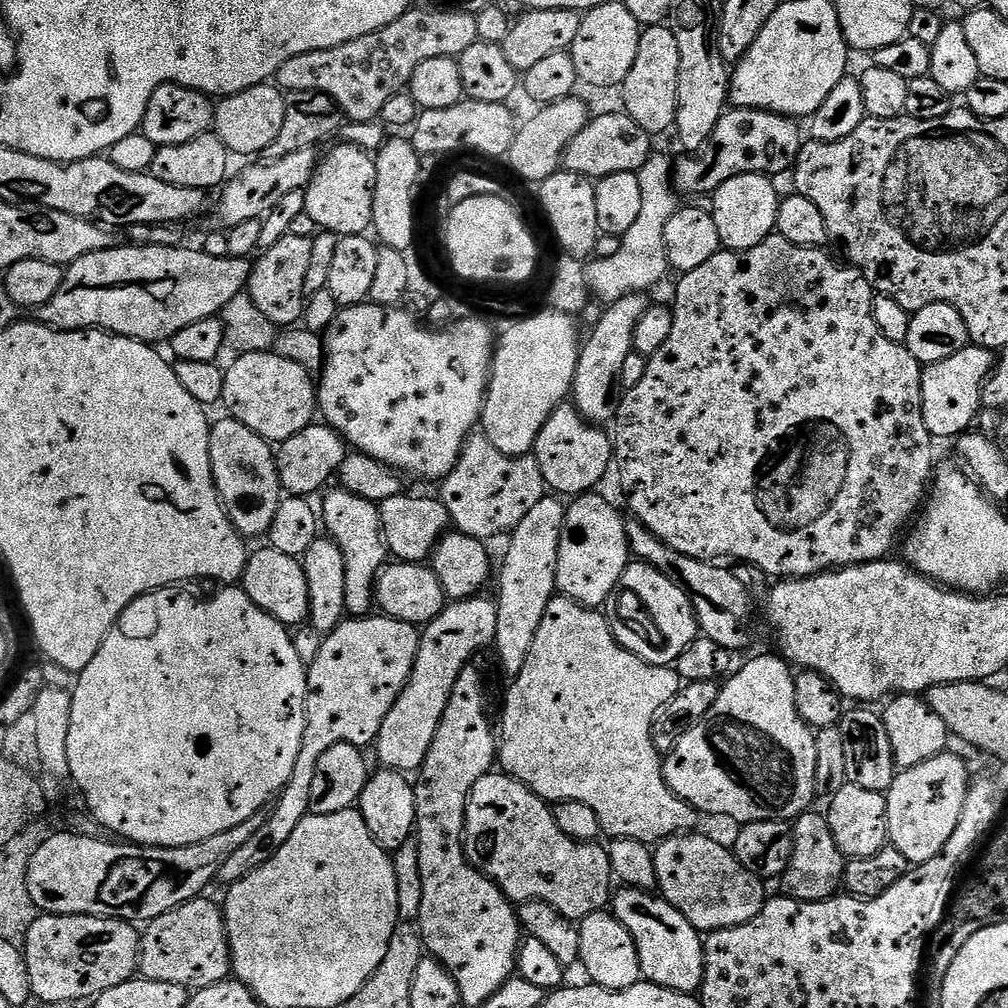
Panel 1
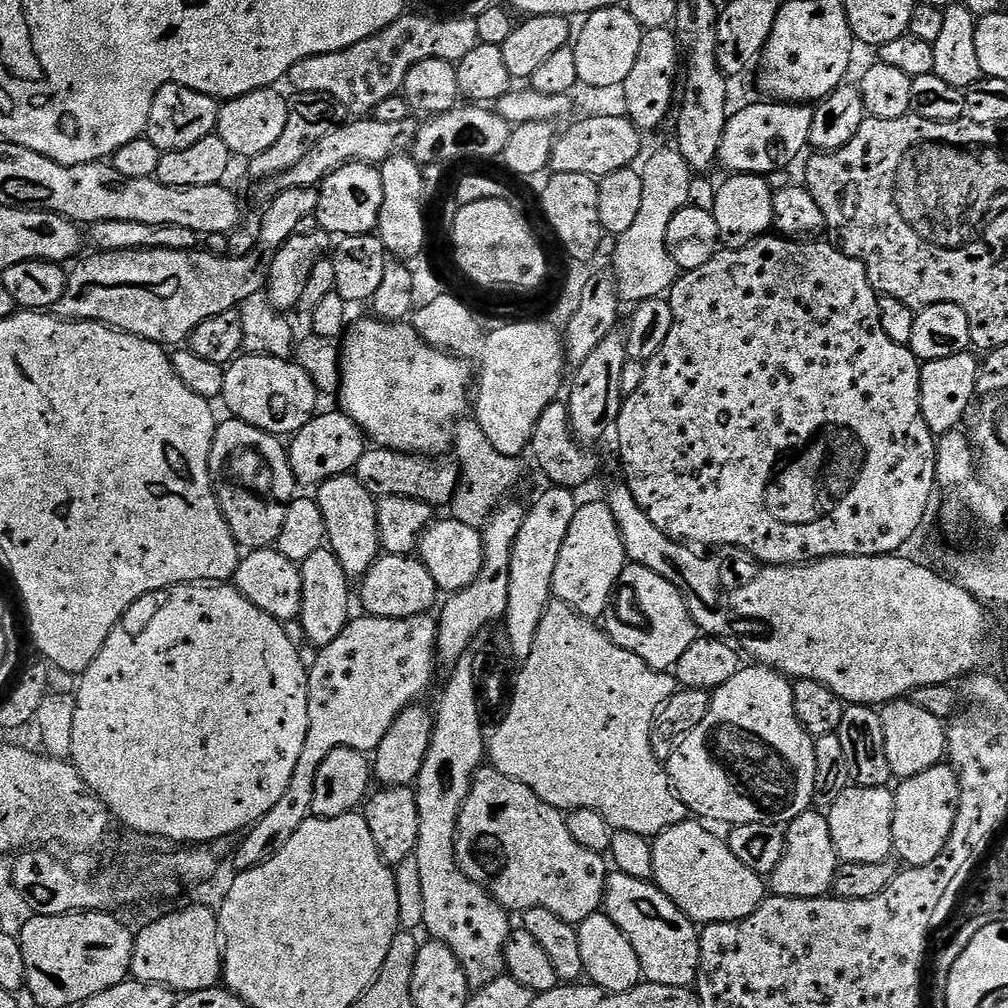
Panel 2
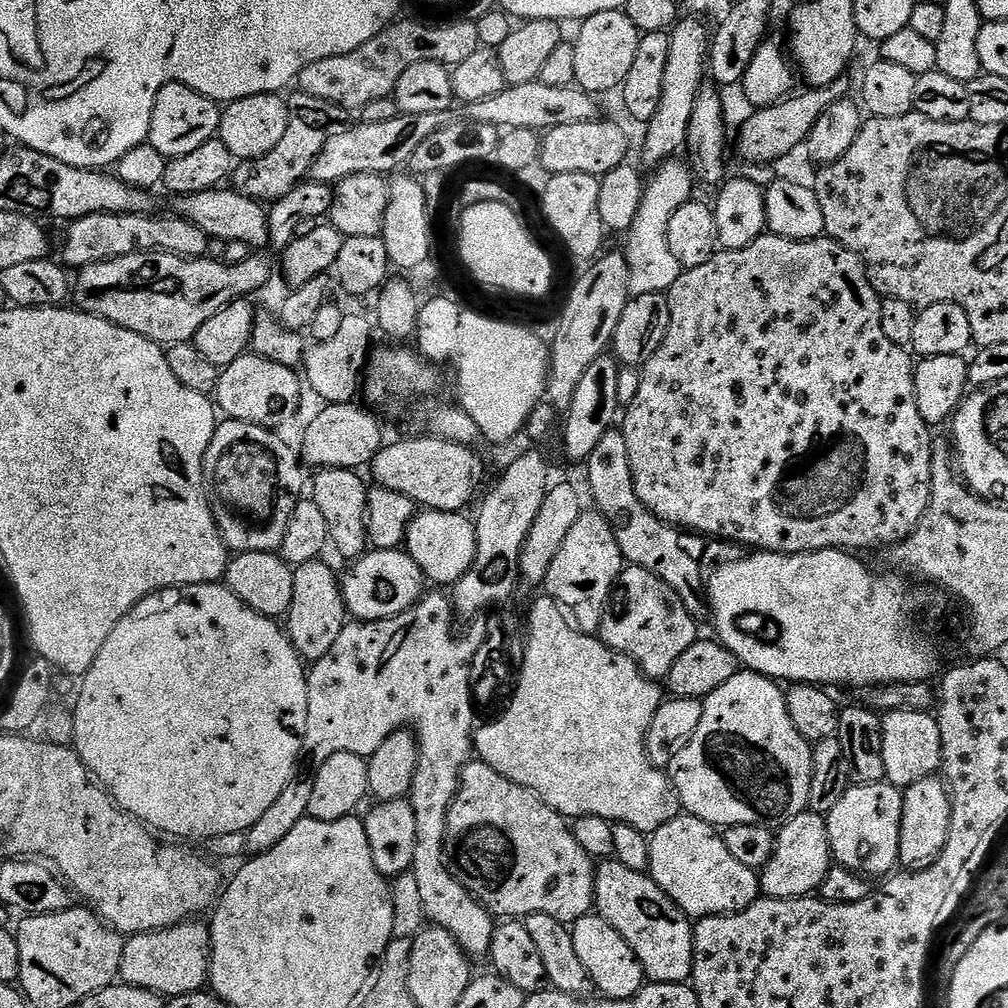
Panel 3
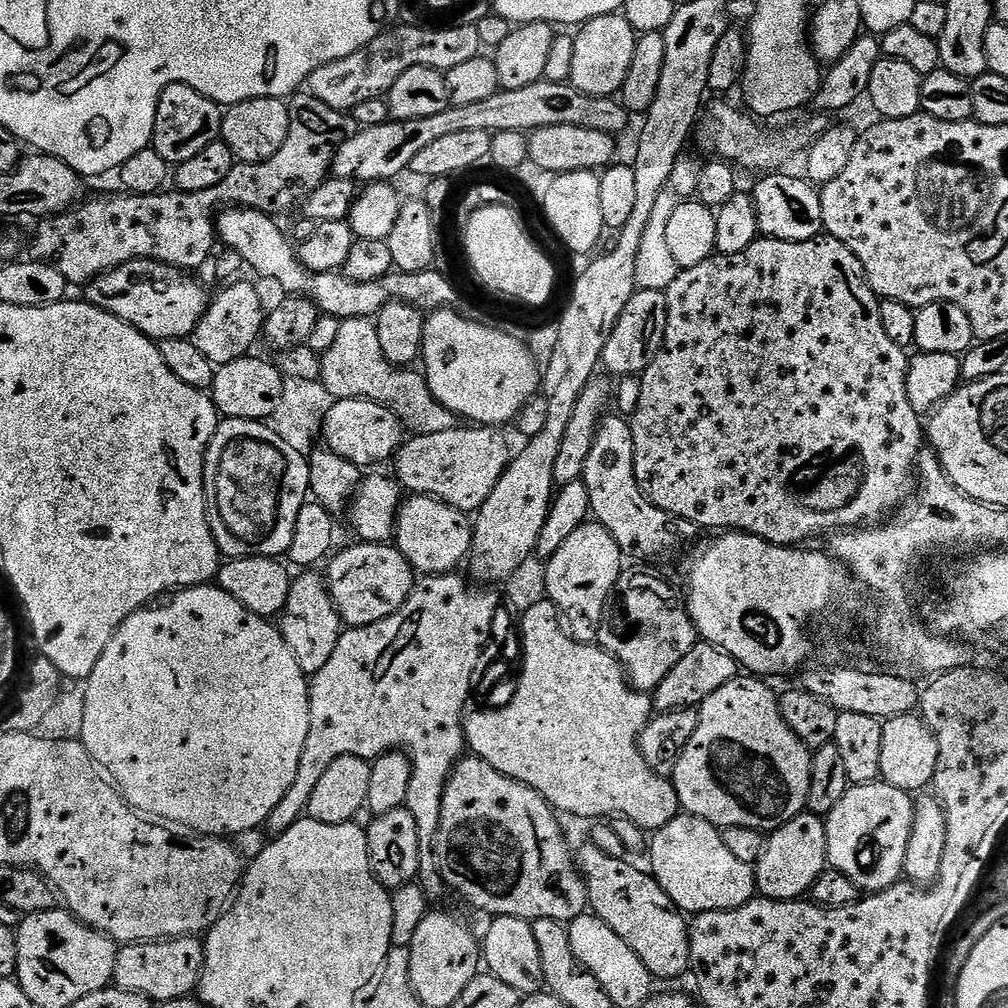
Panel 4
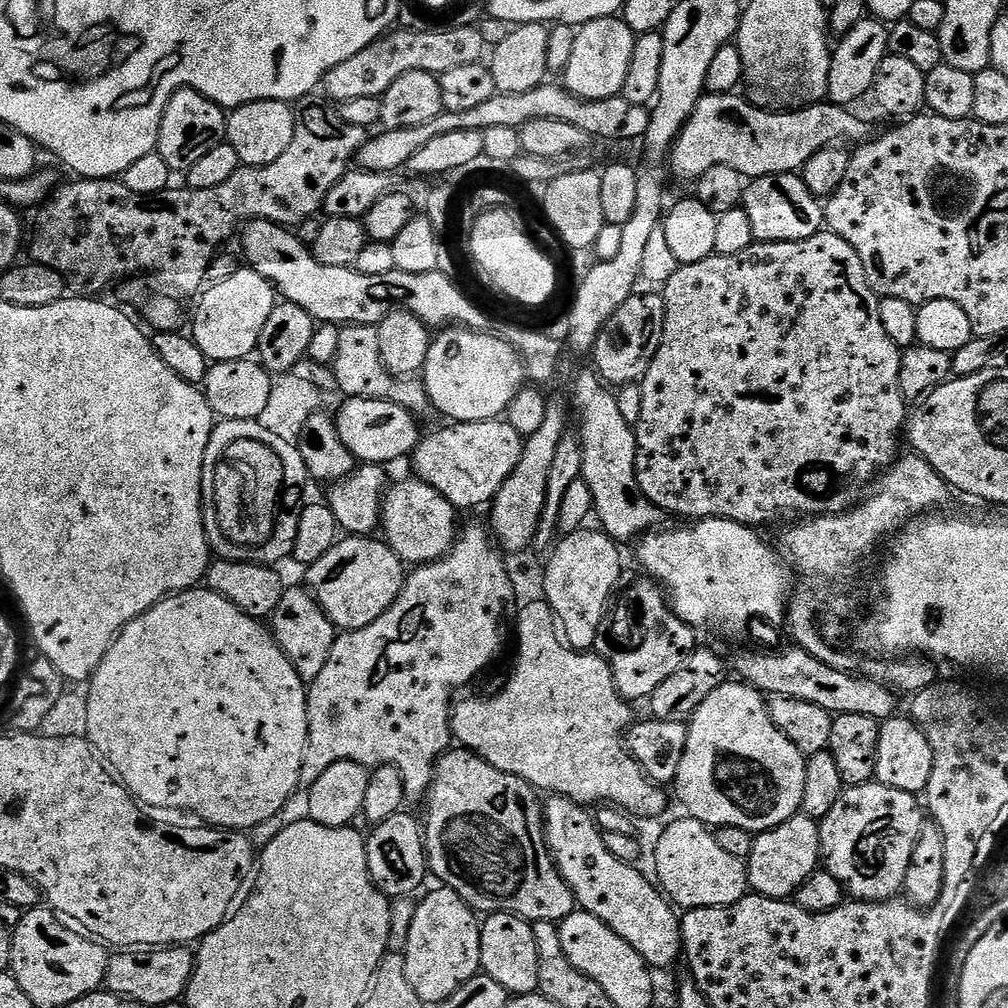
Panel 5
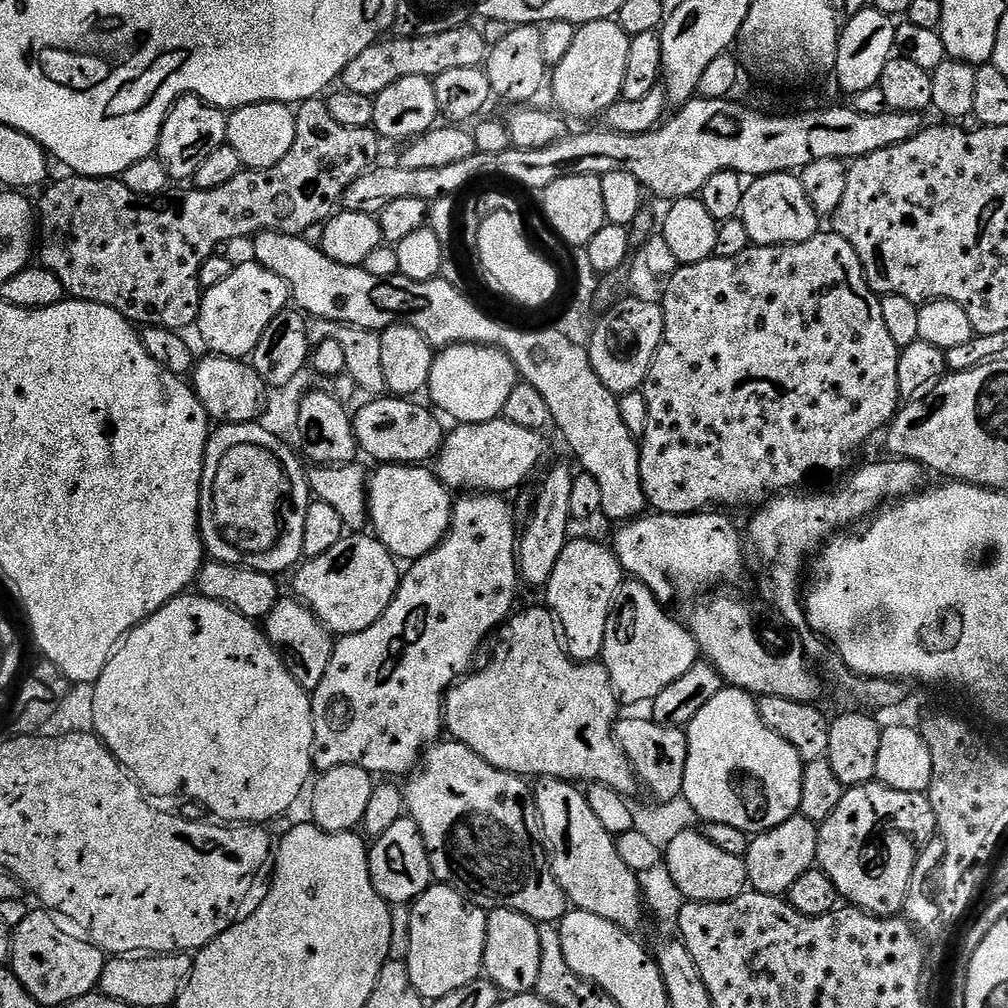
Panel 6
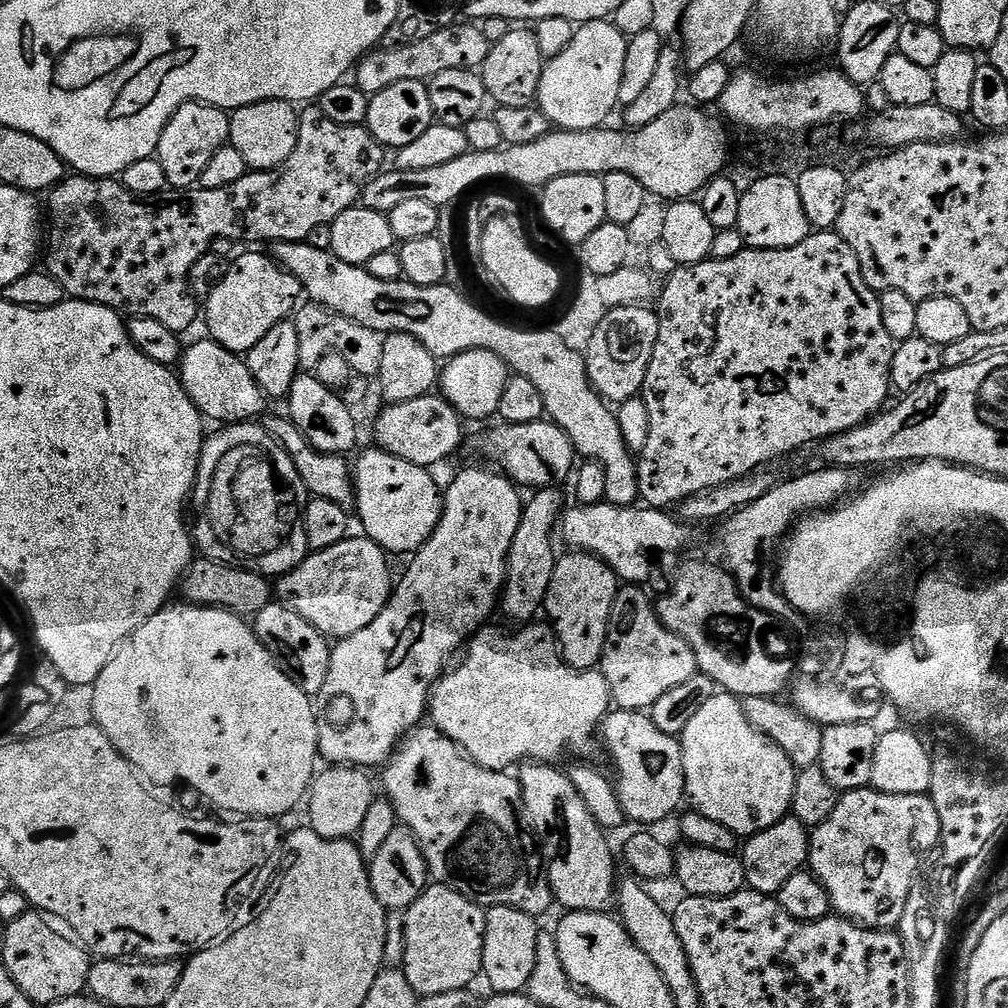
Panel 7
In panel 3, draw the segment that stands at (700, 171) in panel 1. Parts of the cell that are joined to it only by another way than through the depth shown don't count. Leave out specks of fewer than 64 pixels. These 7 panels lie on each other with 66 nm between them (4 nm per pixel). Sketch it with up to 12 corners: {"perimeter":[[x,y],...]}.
{"perimeter":[[847,79],[755,109],[736,148],[772,164],[808,139],[849,95]]}

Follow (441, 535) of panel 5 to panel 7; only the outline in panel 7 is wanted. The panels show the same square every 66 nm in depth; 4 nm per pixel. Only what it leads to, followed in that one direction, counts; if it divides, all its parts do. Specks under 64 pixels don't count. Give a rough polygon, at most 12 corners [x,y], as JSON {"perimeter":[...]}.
{"perimeter":[[369,447],[352,468],[363,535],[415,554],[444,509],[429,469]]}

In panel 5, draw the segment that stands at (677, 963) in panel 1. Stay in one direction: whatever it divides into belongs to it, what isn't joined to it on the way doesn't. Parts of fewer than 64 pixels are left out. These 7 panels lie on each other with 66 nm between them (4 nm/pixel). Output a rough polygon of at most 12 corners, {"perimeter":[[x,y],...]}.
{"perimeter":[[543,805],[577,905],[649,968],[682,956],[675,907],[606,850],[585,805]]}

